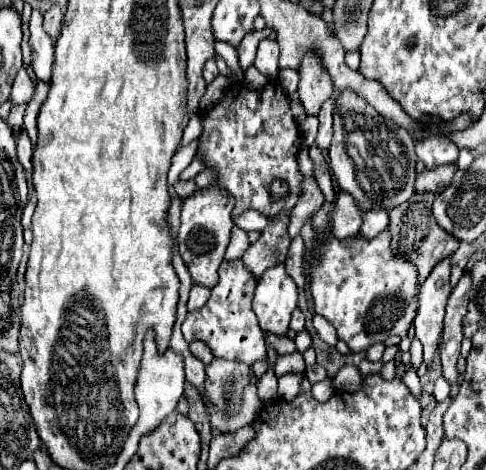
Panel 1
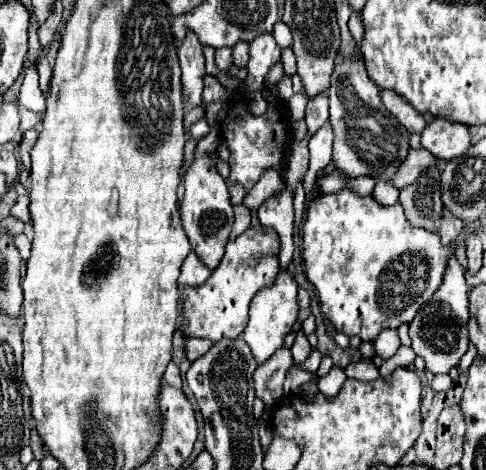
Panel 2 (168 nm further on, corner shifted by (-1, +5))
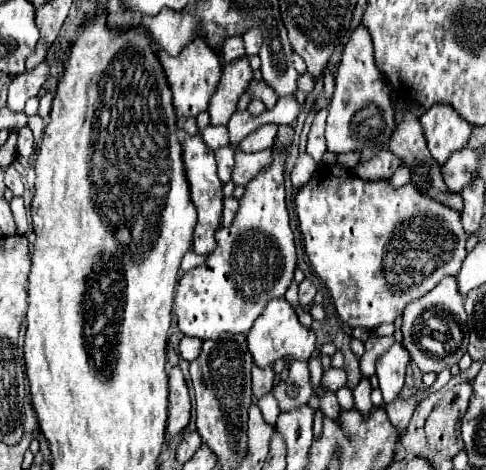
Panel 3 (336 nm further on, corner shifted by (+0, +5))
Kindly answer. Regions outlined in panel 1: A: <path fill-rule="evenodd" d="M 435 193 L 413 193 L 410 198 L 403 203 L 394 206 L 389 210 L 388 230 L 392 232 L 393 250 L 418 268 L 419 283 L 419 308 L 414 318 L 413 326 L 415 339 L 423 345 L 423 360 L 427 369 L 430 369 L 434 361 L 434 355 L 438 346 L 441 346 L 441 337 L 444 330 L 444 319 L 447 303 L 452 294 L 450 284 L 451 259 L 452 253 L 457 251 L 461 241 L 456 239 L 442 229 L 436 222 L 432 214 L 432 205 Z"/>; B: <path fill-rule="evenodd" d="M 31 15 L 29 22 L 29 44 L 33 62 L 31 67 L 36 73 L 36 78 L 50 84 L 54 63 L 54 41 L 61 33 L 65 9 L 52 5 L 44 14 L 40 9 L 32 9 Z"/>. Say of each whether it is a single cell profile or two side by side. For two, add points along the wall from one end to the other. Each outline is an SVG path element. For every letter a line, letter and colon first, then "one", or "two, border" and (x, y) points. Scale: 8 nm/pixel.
A: two, border (448, 258), (440, 260), (421, 284)
B: two, border (43, 14), (42, 26), (53, 41)

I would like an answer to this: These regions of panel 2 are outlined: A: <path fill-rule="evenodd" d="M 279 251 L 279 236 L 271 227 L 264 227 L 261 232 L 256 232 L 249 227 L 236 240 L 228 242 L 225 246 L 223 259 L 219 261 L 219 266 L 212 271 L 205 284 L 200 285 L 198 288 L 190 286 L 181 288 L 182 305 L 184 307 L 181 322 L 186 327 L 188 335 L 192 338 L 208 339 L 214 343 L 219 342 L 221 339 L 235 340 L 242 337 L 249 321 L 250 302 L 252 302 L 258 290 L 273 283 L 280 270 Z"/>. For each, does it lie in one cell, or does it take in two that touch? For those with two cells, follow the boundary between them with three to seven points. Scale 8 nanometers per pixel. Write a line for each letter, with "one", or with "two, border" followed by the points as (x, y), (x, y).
A: one

